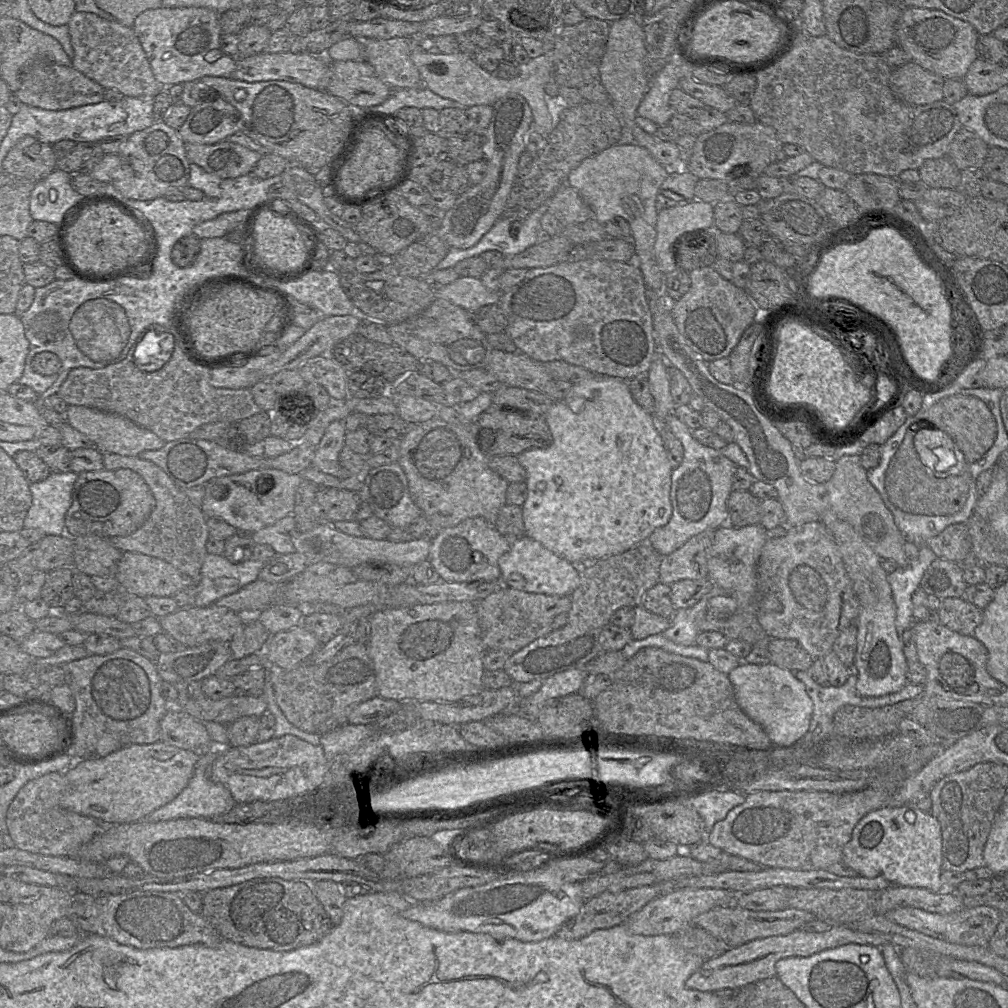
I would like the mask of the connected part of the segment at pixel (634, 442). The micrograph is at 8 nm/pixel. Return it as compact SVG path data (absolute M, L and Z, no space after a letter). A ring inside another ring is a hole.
M596 375L596 376L593 376L592 378L585 379L580 382L574 383L572 385L571 389L569 390L568 394L562 400L554 401L553 405L550 407L548 412L544 415L544 420L546 421L546 423L550 429L551 435L552 435L551 445L547 448L527 449L526 451L517 455L519 463L524 467L524 469L526 470L526 473L527 473L527 478L526 478L525 484L526 484L526 487L528 490L528 495L527 495L527 499L525 500L524 504L521 506L526 536L538 541L545 548L547 548L551 552L555 553L556 555L568 560L569 562L571 562L577 566L584 566L588 563L606 558L608 556L614 556L617 554L621 554L621 553L641 544L641 543L647 542L649 536L656 528L664 526L669 522L671 515L672 515L672 504L670 501L672 468L671 468L671 464L669 462L668 455L665 450L662 438L660 436L660 424L656 420L653 413L646 412L633 399L627 381L621 380L616 377Z

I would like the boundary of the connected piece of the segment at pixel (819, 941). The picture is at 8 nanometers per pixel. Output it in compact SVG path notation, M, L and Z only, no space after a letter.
M833 925L830 930L821 933L812 933L803 930L797 930L788 935L771 936L763 939L753 940L739 947L729 949L720 956L706 960L700 970L693 973L687 979L685 985L688 989L703 992L713 992L728 988L737 991L746 985L776 976L776 962L783 958L796 956L808 957L823 950L836 948L850 943L856 943L860 945L871 945L876 947L881 947L885 944L888 944L884 936L881 936L879 934L863 933L854 930L848 925Z

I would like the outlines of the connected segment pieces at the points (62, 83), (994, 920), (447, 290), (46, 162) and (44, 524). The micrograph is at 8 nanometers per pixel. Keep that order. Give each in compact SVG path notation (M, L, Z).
M37 61L24 70L20 87L13 94L21 103L29 106L45 110L64 110L105 101L104 91L105 88L72 65L63 66L49 61Z
M989 906L966 907L950 914L931 913L915 907L901 907L889 911L886 918L933 938L965 946L988 946L1003 914Z
M459 276L454 282L436 290L436 298L445 299L468 312L498 304L501 292L487 289L480 278Z
M24 136L9 150L2 171L12 177L39 181L56 169L52 146L35 137Z
M75 472L51 473L41 482L30 483L32 502L23 527L41 529L46 535L65 534L65 518L77 477Z

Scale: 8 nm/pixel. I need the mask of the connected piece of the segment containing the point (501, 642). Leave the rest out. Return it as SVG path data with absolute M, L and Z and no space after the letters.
M501 586L495 593L476 603L483 641L488 650L502 650L515 653L535 639L551 631L554 618L571 609L571 597L529 593L507 586Z

